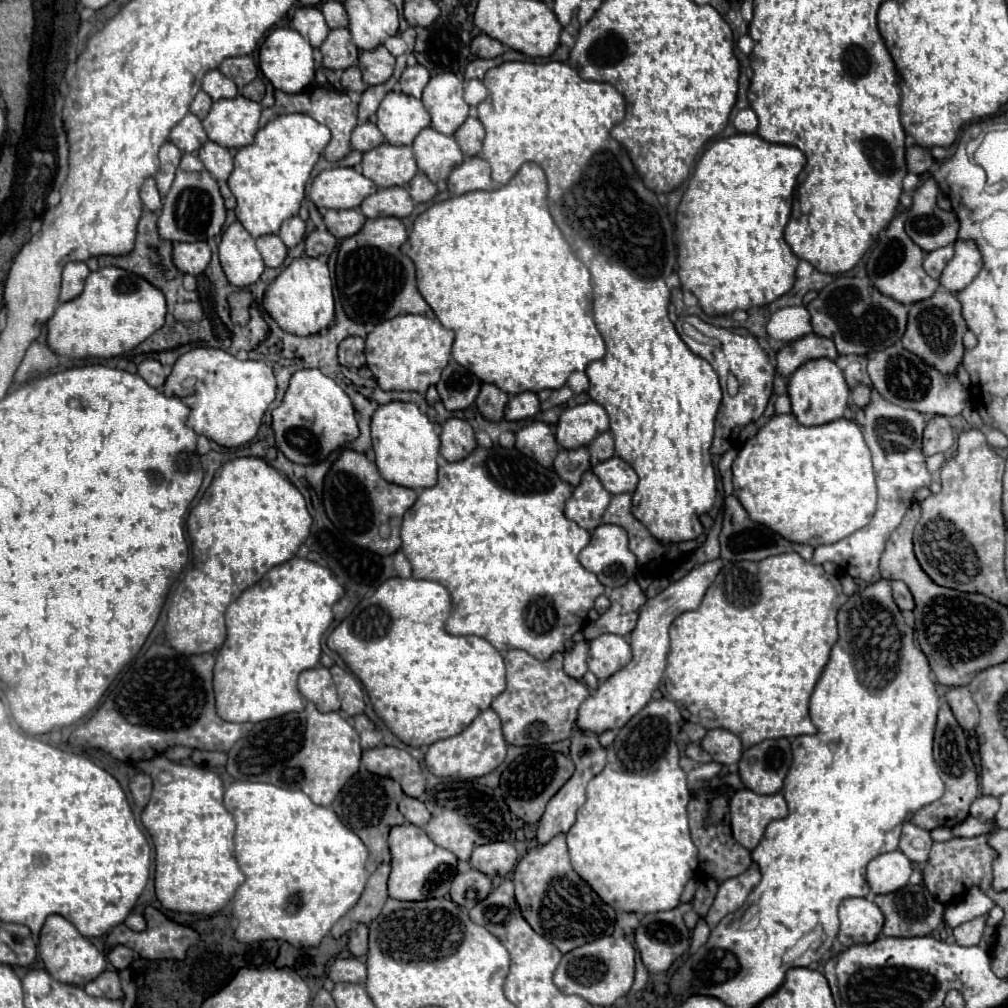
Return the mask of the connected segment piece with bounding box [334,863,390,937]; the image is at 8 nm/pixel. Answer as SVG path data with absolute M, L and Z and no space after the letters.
M380 863L378 869L370 875L366 889L364 889L362 897L358 899L358 903L336 923L336 927L334 927L336 937L340 937L348 929L356 927L358 923L370 923L374 917L378 917L378 913L382 911L382 907L388 899L388 891L386 891L388 875L390 875L390 863Z

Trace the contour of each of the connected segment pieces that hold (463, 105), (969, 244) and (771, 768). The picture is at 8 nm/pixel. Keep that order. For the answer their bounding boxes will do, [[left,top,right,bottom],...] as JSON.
[[422,73,468,135],[940,239,982,291],[738,739,792,795]]

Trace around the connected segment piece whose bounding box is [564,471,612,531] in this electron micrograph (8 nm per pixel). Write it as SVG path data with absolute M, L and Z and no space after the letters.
M592 471L582 475L580 485L572 491L570 499L566 501L564 515L578 523L586 531L594 531L602 523L602 513L610 503L610 493L602 487L598 477Z

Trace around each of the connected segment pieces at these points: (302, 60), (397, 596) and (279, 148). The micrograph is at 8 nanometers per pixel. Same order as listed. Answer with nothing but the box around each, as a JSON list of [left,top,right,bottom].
[[259,27,315,93],[326,577,506,747],[228,113,330,239]]

